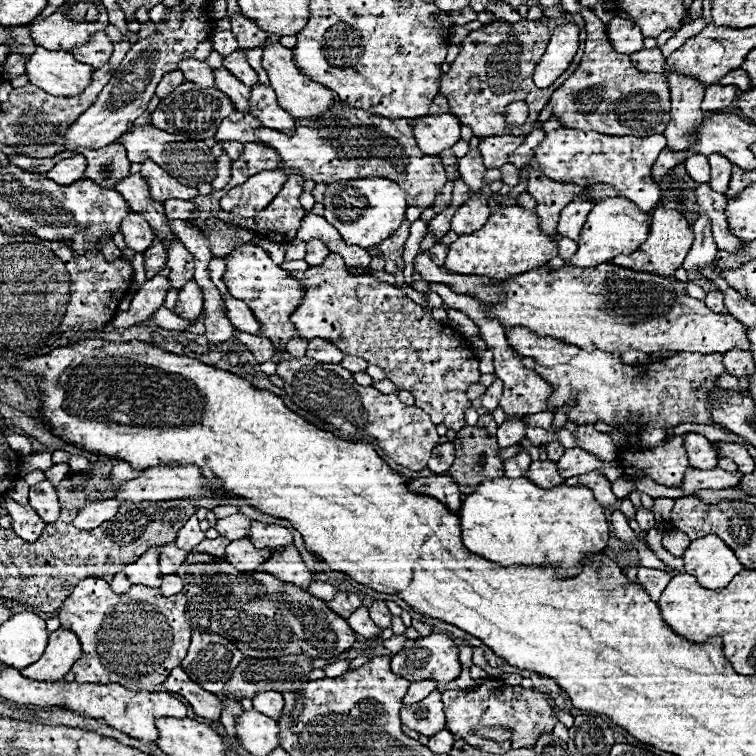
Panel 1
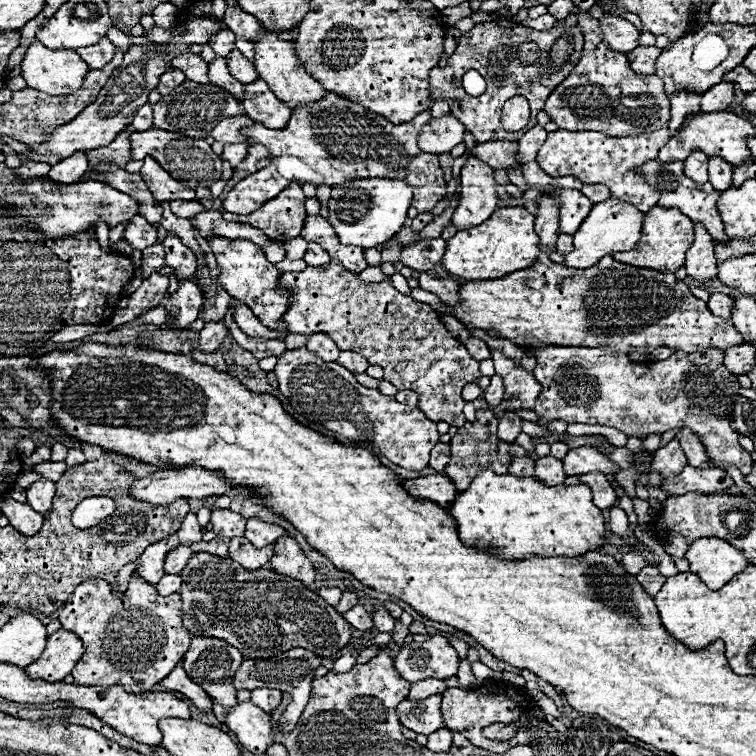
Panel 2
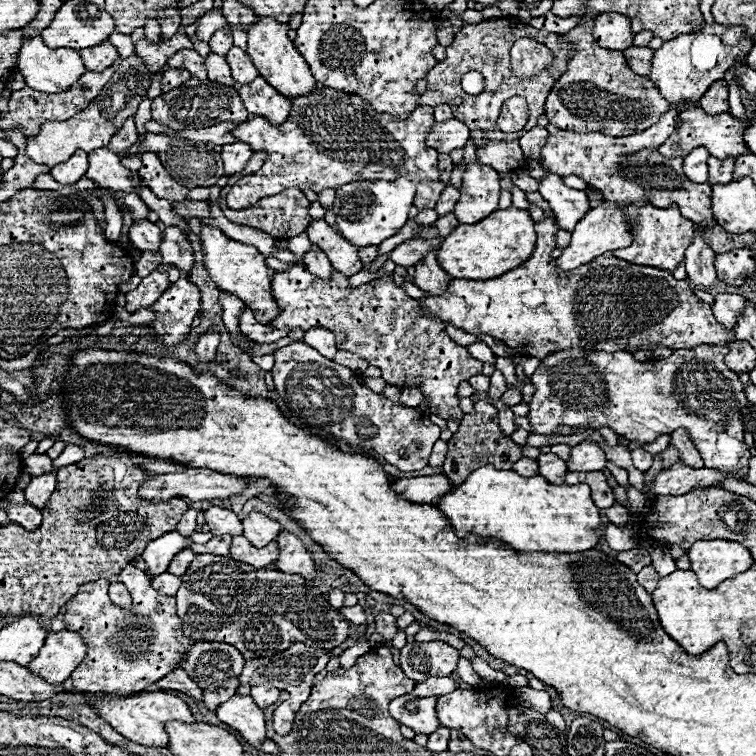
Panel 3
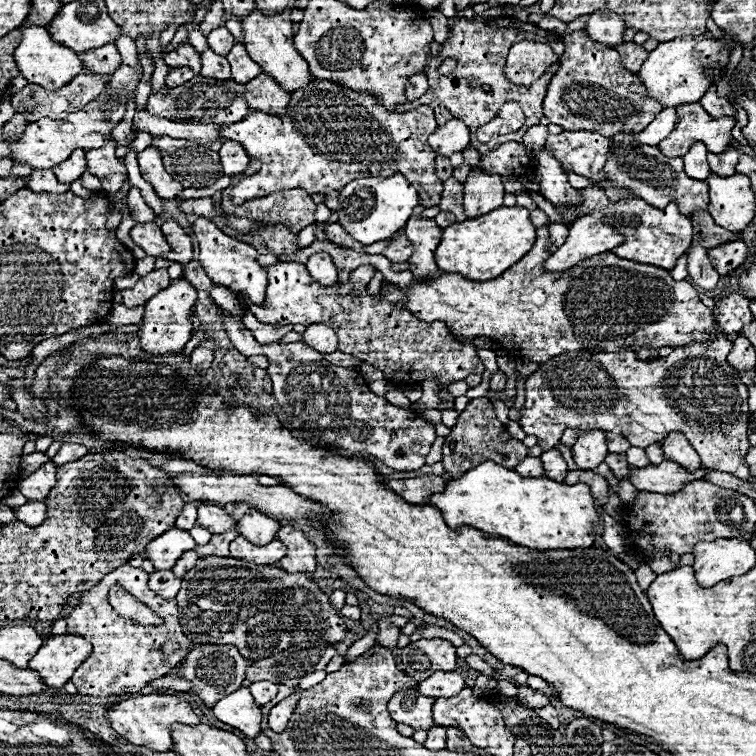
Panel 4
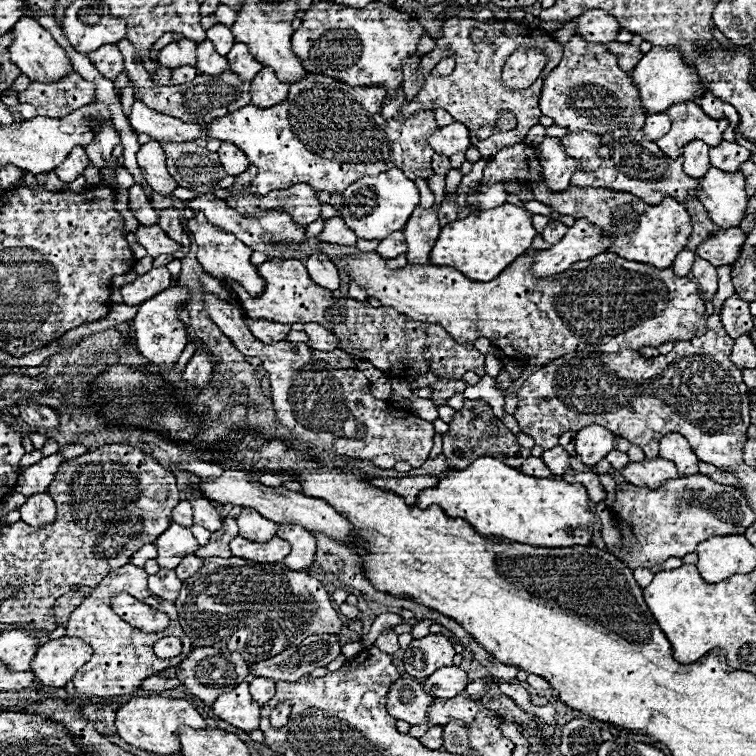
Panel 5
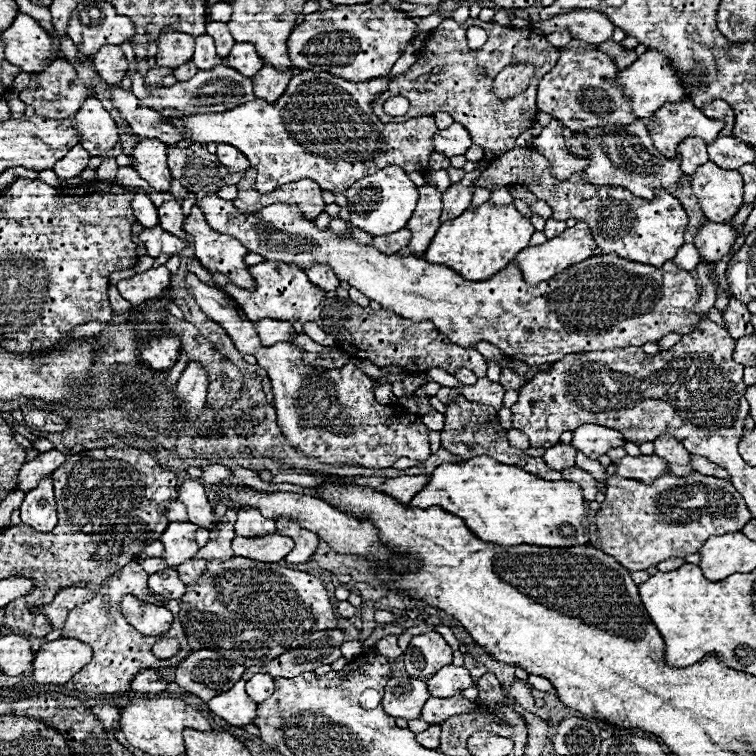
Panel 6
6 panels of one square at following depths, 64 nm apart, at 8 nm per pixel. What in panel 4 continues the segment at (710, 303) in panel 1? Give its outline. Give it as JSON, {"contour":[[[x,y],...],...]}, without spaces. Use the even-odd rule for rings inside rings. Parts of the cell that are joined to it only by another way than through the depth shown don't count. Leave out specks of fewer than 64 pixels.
{"contour":[[[734,292],[720,298],[720,302],[714,306],[714,314],[716,314],[716,322],[720,324],[724,334],[736,336],[740,332],[740,326],[744,326],[752,320],[748,304],[750,304],[748,298],[734,294]]]}

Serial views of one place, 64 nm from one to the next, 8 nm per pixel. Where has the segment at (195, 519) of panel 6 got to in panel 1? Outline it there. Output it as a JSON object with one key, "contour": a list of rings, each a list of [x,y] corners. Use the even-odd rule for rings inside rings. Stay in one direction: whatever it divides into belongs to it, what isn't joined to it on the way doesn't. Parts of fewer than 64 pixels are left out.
{"contour":[[[232,514],[232,516],[220,518],[214,528],[220,532],[222,538],[234,542],[234,540],[246,538],[250,534],[250,524],[252,524],[252,520],[246,518],[244,514]]]}

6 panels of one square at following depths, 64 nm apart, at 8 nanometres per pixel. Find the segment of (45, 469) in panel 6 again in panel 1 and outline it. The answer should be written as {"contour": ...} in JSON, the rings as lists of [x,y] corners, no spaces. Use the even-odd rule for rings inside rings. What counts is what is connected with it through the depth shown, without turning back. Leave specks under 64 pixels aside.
{"contour":[[[44,480],[36,486],[30,486],[30,506],[38,512],[44,524],[52,524],[60,516],[60,506],[58,506],[58,496],[56,488]]]}

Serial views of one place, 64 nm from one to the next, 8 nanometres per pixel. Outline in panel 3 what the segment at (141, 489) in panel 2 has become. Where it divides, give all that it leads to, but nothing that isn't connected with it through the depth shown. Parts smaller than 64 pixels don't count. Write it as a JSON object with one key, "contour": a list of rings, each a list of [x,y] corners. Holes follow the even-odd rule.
{"contour":[[[186,468],[184,472],[172,472],[172,474],[154,474],[150,480],[146,480],[140,490],[138,496],[148,500],[148,502],[168,502],[172,498],[188,498],[192,502],[198,500],[224,500],[230,498],[234,494],[240,494],[246,486],[250,484],[250,480],[246,478],[236,478],[236,476],[226,476],[208,468]]]}

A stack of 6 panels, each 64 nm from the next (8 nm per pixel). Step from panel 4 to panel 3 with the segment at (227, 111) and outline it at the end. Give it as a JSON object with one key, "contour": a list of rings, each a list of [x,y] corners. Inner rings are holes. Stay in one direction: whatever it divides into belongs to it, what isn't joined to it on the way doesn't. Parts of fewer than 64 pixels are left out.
{"contour":[[[192,78],[182,86],[178,86],[176,90],[170,90],[160,98],[156,98],[152,102],[152,118],[172,130],[186,130],[186,128],[206,128],[210,124],[228,122],[228,120],[242,122],[248,120],[248,112],[238,96],[238,90],[220,86],[218,82],[210,82],[210,80],[196,82]]]}

